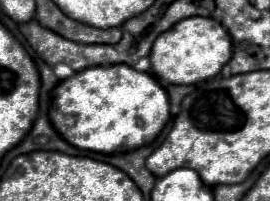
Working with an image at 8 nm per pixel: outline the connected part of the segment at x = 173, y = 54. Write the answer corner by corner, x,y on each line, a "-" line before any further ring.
193,16
177,22
171,30
163,32
151,48
151,72
169,84
195,84
213,78
231,60
233,40
229,32
213,18

